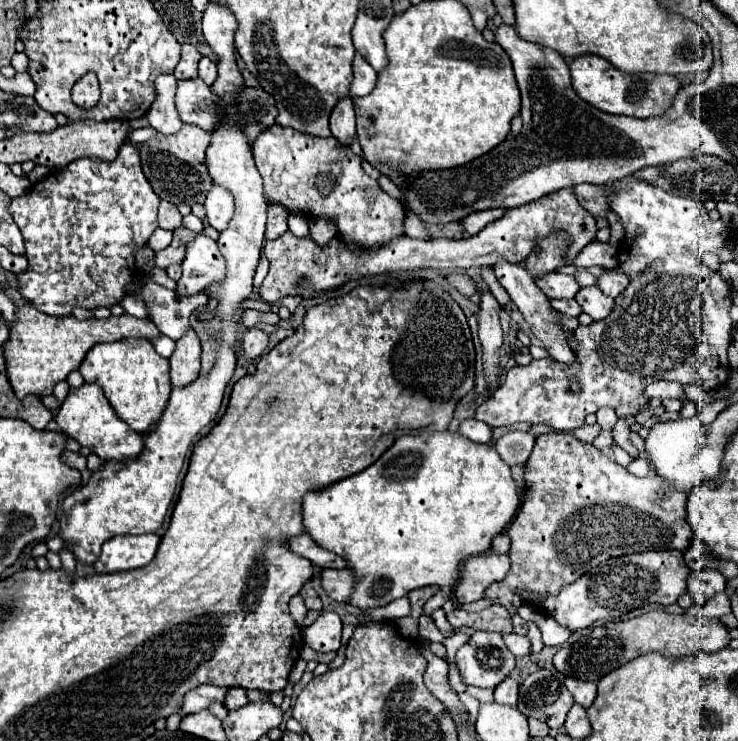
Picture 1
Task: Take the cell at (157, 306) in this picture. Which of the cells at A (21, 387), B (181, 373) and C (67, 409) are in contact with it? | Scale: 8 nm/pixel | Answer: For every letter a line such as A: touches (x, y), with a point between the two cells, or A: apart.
A: touches (154, 325)
B: touches (184, 334)
C: apart

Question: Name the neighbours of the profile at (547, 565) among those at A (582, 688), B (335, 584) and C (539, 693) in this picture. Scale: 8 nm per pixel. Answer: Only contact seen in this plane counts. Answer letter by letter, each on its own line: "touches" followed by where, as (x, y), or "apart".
A: apart
B: apart
C: apart

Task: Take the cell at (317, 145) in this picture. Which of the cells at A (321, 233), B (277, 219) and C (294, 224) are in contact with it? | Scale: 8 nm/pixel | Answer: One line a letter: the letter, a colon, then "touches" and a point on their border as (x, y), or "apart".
A: touches (327, 218)
B: touches (280, 205)
C: touches (300, 212)

